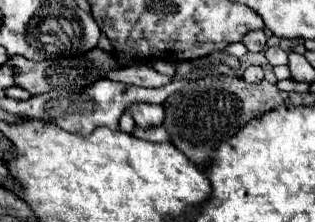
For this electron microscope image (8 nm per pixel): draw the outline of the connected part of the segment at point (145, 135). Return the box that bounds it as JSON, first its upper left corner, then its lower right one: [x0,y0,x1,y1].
[134,127,170,143]

